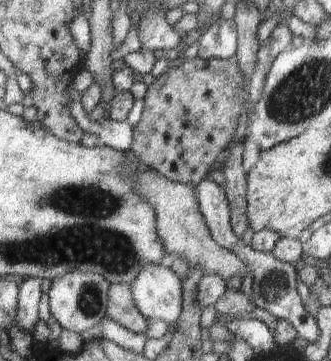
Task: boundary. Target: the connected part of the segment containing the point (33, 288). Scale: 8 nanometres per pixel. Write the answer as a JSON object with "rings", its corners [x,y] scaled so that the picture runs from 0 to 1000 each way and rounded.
{"rings":[[[118,767],[76,770],[57,787],[57,831],[48,861],[48,903],[85,922],[106,911],[118,886],[118,834],[127,828],[127,776]]]}

